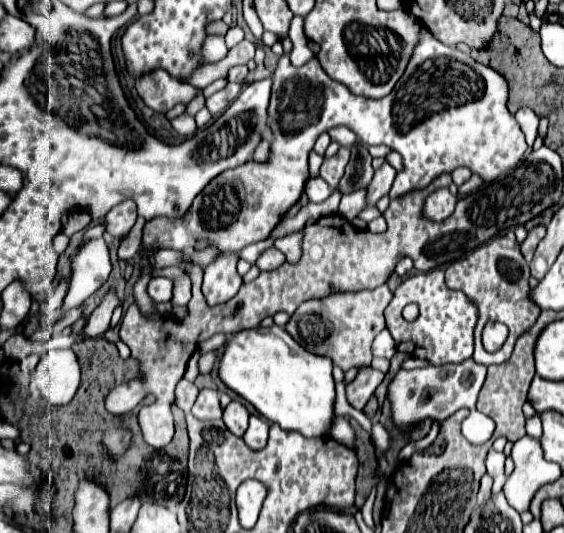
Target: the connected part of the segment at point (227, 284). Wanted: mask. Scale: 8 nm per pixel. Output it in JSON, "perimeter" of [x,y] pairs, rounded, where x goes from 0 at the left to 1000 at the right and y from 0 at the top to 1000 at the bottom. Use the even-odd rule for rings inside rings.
{"perimeter":[[[360,523],[360,553],[371,572],[399,568],[417,557],[427,531],[427,523]]]}

